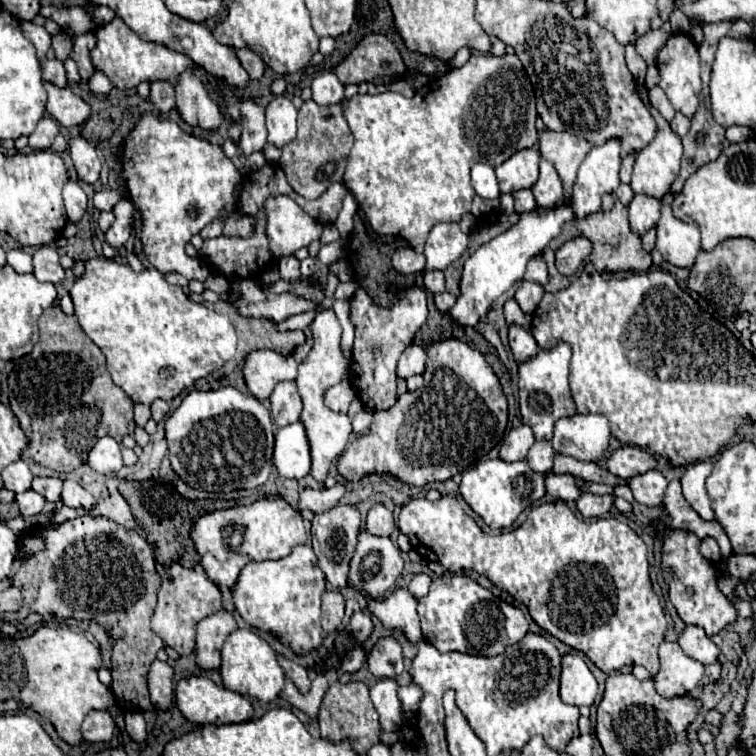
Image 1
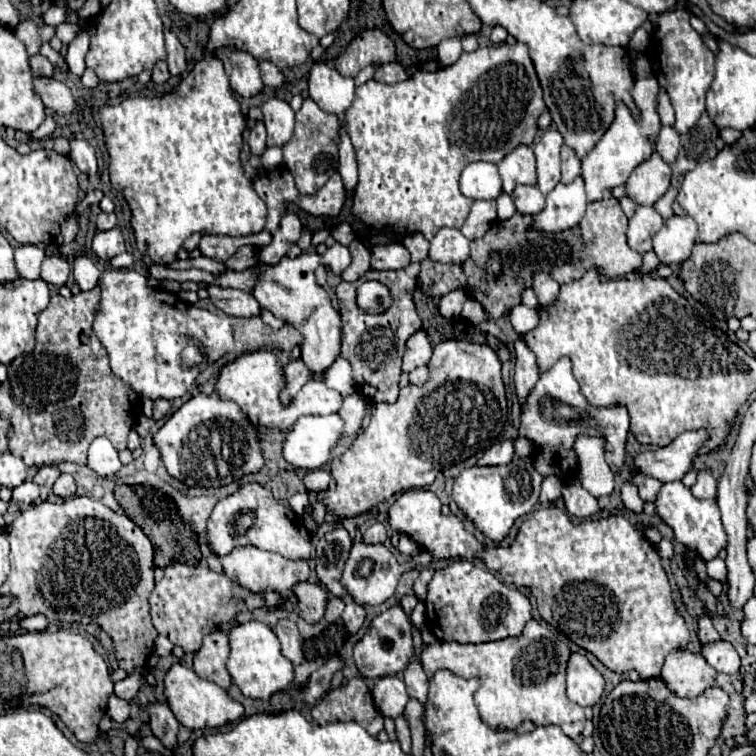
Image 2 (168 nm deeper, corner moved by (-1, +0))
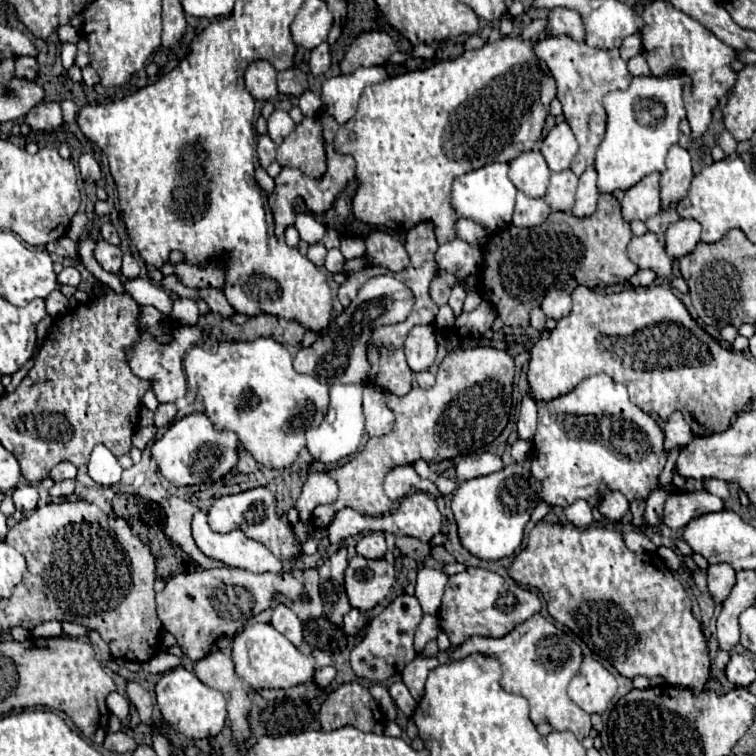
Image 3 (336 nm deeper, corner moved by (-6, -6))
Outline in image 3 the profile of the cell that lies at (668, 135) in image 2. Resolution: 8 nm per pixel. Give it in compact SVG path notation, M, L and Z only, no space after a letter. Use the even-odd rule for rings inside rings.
M672 146L666 158L666 172L660 178L660 202L662 210L668 210L670 204L678 204L686 198L692 182L692 164L690 154L682 146Z

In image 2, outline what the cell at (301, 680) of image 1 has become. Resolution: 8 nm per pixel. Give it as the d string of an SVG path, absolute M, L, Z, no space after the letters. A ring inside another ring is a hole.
M281 620L273 628L281 642L281 654L293 662L293 666L301 664L303 658L303 648L301 648L301 634L297 632L297 626L291 620Z

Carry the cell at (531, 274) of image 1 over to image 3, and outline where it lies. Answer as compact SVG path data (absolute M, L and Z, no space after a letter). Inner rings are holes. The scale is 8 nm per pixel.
M550 290L542 302L542 310L548 318L554 318L554 320L568 316L572 310L570 294L564 290Z

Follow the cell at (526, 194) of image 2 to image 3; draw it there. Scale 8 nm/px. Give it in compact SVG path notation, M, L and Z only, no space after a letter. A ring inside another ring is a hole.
M522 192L516 196L516 208L512 216L514 226L540 226L550 214L548 204L542 198L528 198Z

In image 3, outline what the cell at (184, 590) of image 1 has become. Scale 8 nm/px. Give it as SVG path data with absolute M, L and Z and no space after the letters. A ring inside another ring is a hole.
M212 568L212 570L196 570L196 572L186 572L186 574L176 574L174 578L170 578L164 586L162 592L156 594L156 606L158 606L158 618L164 626L166 632L170 632L176 640L178 646L182 648L182 654L186 658L190 658L192 662L202 660L204 656L208 656L210 652L216 650L224 650L228 648L232 642L232 638L238 634L238 630L242 628L244 616L252 618L256 614L260 614L262 610L266 610L270 606L272 594L276 592L284 592L288 598L298 598L302 594L302 582L296 580L290 572L282 572L282 574L252 574L248 570L240 570L240 568Z

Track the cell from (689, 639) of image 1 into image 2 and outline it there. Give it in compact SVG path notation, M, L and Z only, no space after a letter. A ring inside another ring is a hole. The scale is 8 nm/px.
M719 640L719 642L711 642L711 644L701 644L701 656L717 672L735 674L739 670L739 654L729 642Z

